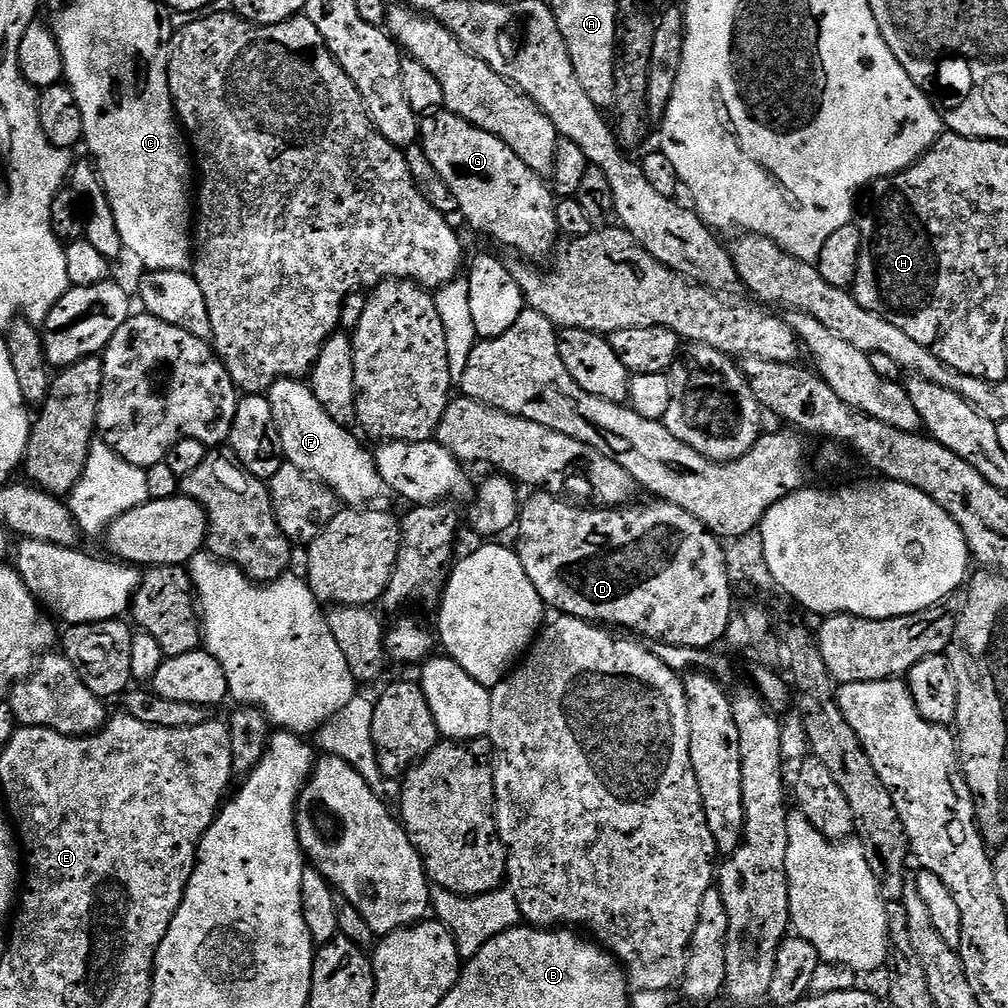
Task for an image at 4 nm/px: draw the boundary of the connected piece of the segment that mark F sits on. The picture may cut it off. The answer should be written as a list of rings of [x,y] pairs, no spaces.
[[[284,377],[271,385],[266,397],[280,435],[283,459],[291,467],[302,469],[325,489],[333,493],[336,491],[348,506],[367,505],[364,504],[367,500],[374,499],[382,492],[382,481],[373,453],[360,448],[359,442],[340,425],[340,422],[333,420],[331,413],[321,406],[315,392],[307,383],[296,378]]]

